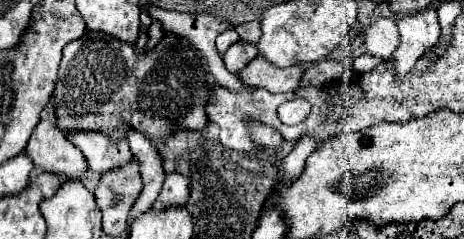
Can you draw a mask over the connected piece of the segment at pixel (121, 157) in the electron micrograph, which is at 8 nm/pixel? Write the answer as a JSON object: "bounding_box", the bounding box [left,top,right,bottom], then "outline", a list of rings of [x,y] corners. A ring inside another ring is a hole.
{"bounding_box":[66,131,132,193],"outline":[[[74,131],[74,133],[66,133],[66,137],[84,153],[90,165],[90,172],[81,182],[92,193],[102,173],[118,169],[120,165],[128,165],[128,161],[132,161],[128,141],[120,141],[118,145],[112,145],[108,135],[94,131]]]}

